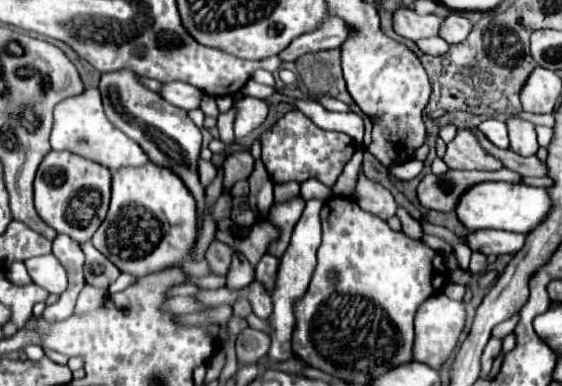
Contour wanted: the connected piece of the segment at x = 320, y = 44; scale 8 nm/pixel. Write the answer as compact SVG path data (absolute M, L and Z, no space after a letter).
M328 16L322 26L310 34L298 36L290 42L290 46L278 54L284 62L296 62L300 56L308 54L308 52L320 52L320 50L330 50L330 48L338 48L348 36L348 28L344 22L340 22L340 18L332 18Z

